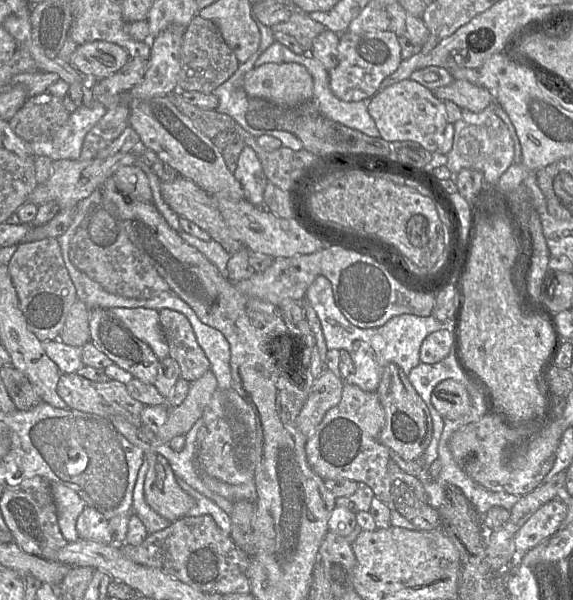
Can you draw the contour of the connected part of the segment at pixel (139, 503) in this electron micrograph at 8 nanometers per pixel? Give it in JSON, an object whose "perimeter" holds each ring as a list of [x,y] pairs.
{"perimeter":[[[145,458],[139,469],[133,493],[132,512],[144,524],[148,535],[168,527],[172,522],[156,513],[145,500],[144,485],[149,470],[148,460]]]}

